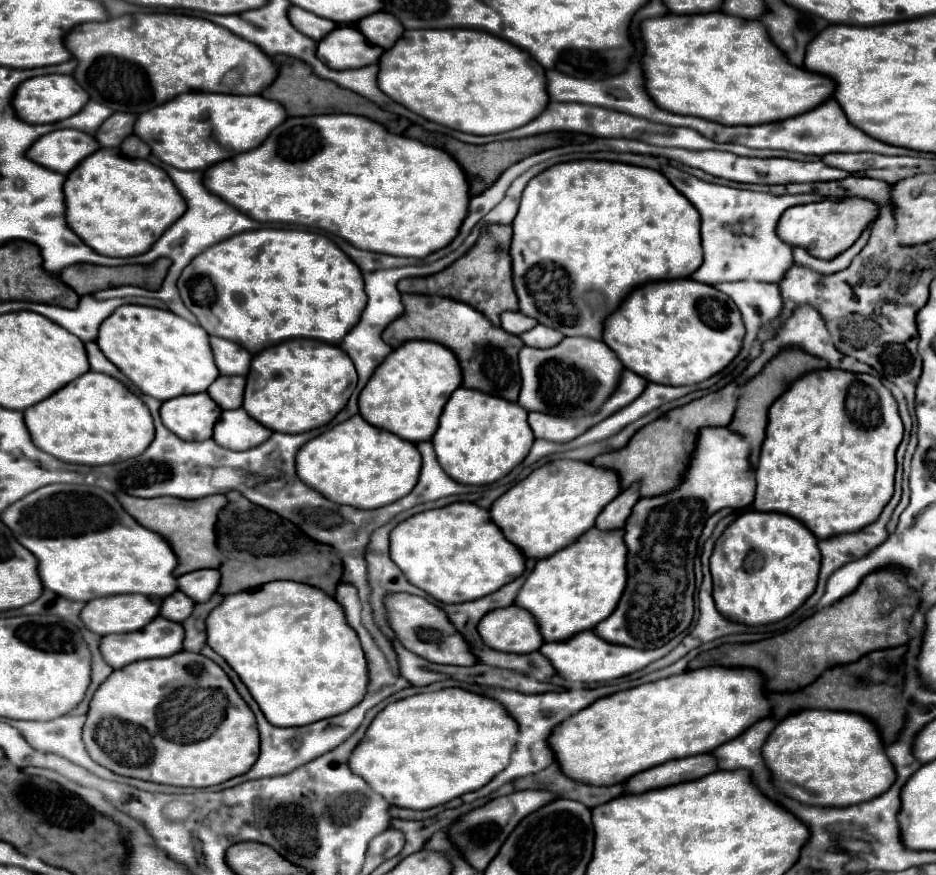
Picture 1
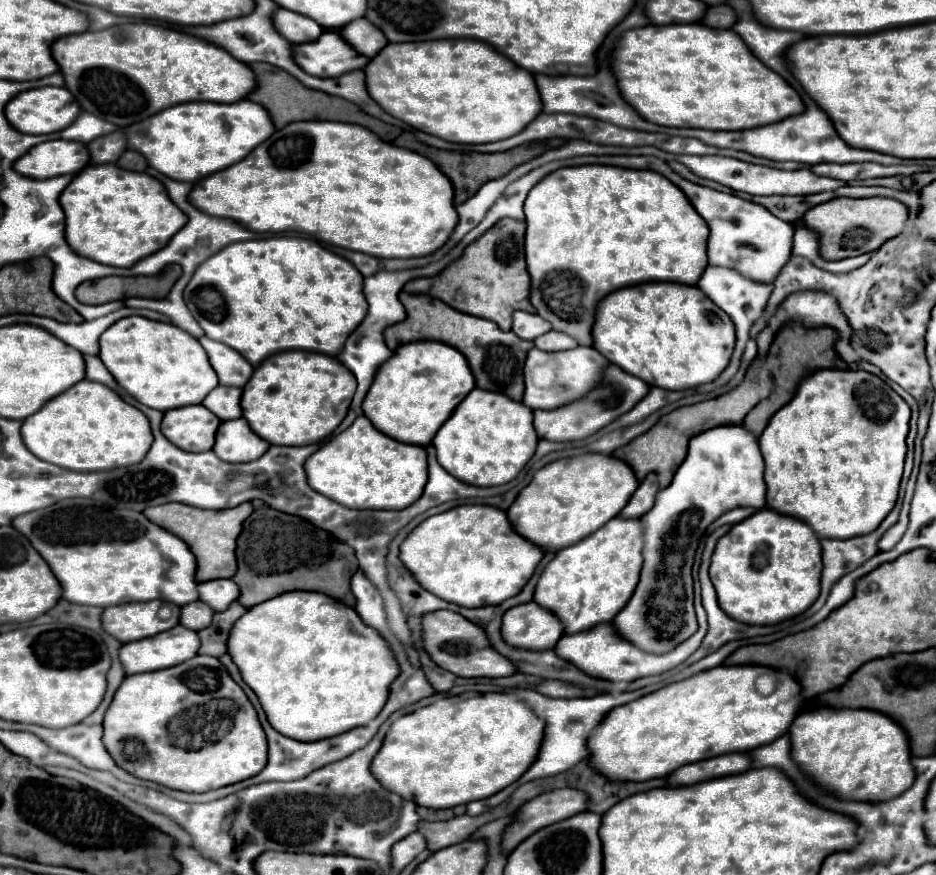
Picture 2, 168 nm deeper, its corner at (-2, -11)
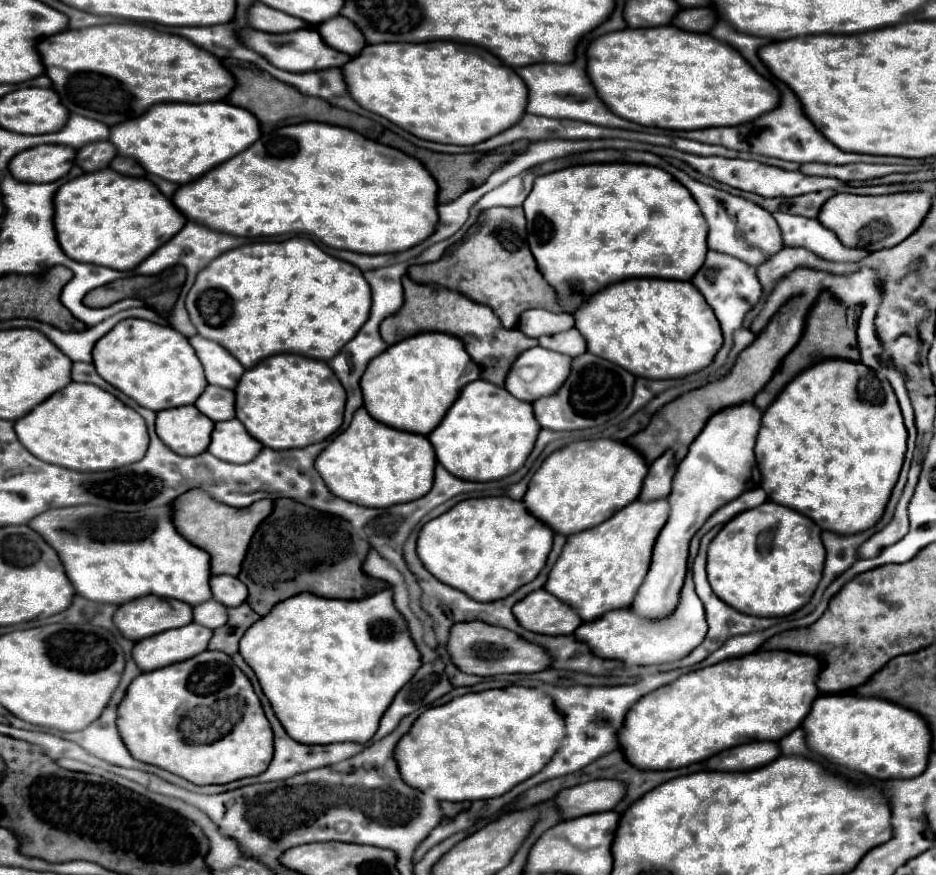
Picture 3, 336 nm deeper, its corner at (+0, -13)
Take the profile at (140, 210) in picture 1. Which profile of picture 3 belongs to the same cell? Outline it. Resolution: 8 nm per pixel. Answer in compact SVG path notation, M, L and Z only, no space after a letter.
M110 168L68 180L54 196L56 236L64 254L76 262L134 270L184 224L186 218L150 180L130 178Z

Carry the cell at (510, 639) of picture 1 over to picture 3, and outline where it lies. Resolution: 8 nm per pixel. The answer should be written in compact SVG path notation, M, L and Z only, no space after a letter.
M544 588L534 590L520 600L514 606L514 616L526 630L554 636L572 634L582 624L576 610Z

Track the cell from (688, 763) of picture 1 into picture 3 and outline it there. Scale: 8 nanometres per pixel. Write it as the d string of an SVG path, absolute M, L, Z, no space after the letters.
M748 742L746 746L724 750L722 754L716 754L714 758L706 760L706 770L724 770L724 772L754 770L770 764L778 756L780 756L778 742Z

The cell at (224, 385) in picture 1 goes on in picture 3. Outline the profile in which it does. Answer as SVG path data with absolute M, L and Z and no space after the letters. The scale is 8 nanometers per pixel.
M208 386L194 406L202 410L202 414L206 414L212 422L230 420L234 418L234 392L220 386Z

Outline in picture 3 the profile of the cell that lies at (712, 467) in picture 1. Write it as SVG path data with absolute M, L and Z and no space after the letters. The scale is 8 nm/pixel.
M742 402L728 406L706 422L702 434L692 442L686 458L680 462L670 492L670 518L662 528L650 570L632 602L632 610L644 618L664 618L674 612L678 594L686 576L688 542L694 532L706 522L706 518L720 506L738 498L744 490L760 486L760 470L754 458L756 434L760 430L762 412L754 402Z

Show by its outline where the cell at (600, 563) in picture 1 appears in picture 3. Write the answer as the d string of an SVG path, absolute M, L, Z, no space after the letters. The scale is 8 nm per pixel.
M668 496L652 502L634 500L610 520L584 530L582 534L572 534L548 576L546 590L568 602L584 622L600 618L610 610L630 606L650 568L652 548L666 524L668 512Z

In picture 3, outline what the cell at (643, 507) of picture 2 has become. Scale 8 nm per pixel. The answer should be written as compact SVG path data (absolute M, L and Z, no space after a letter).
M664 452L658 460L654 460L650 464L650 472L644 480L640 500L650 502L650 500L658 500L658 498L664 498L666 494L670 494L676 466L678 466L676 458L670 452Z

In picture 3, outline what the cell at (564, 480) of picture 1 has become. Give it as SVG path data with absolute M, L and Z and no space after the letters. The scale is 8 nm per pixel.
M614 438L580 440L552 452L534 472L524 502L532 514L564 536L602 524L634 502L648 474L648 462L626 442Z

